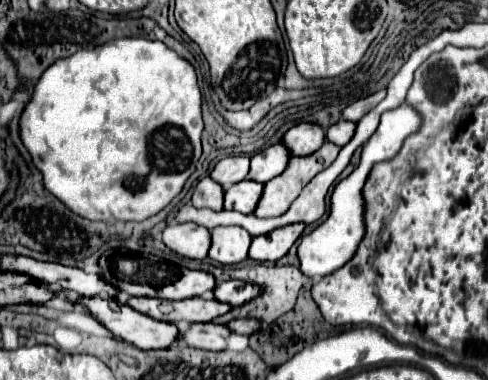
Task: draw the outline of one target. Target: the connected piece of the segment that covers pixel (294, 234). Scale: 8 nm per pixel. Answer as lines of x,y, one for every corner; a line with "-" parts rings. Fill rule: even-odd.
290,224
278,230
272,230
264,236
252,238
250,246
250,258
254,260
280,260
282,256
288,254
292,244
302,236
304,224

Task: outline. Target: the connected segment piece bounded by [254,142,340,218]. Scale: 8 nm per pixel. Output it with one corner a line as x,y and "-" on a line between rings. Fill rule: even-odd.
326,142
320,150
316,150
310,156
292,158
288,168
280,176
276,176
274,180
264,184
264,194
262,194
254,214
258,218
282,216
290,208
290,204
298,198
302,188
316,174
326,170
336,160
338,152
340,152
340,146

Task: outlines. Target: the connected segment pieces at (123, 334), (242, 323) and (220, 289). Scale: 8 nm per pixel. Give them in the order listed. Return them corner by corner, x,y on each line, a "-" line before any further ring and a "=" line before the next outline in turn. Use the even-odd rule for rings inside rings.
96,296
96,298
82,298
76,304
84,306
90,314
94,314
112,334
120,336
122,340
126,340
128,344
134,344
140,350
170,348
180,338
180,332
178,332
178,328
174,324
160,322
160,320
154,320
154,318
150,318
146,314
140,314
134,308
130,308
128,304
122,304
122,302
114,300
114,298
100,298
100,296
=
250,318
250,320
232,320
228,324
228,328
234,330
234,332
238,332
238,334
250,336
250,334
254,334
254,332
258,332
262,328
262,322
258,322
256,318
=
228,280
228,282
220,282
214,290
216,300
226,302
230,306
242,306
254,298
258,298
258,294
262,294
262,290
258,290
258,286
242,282
242,280

